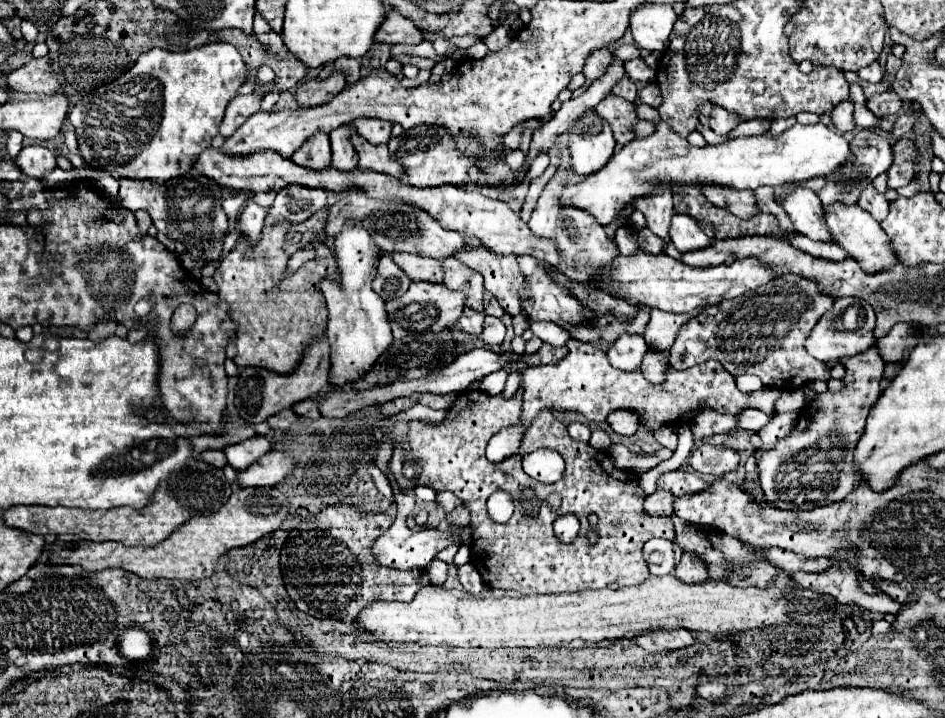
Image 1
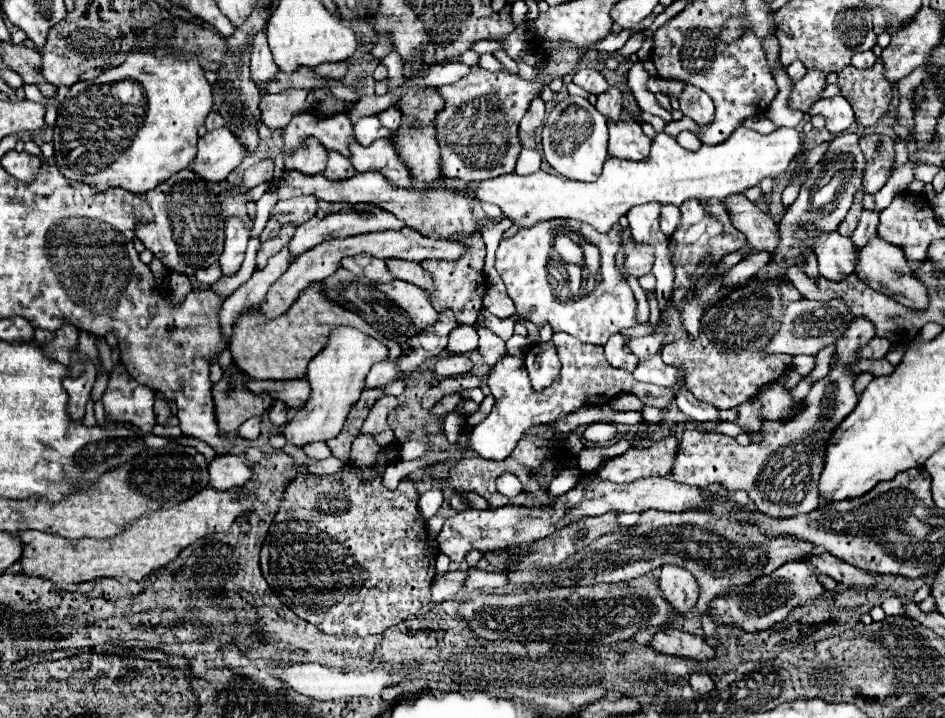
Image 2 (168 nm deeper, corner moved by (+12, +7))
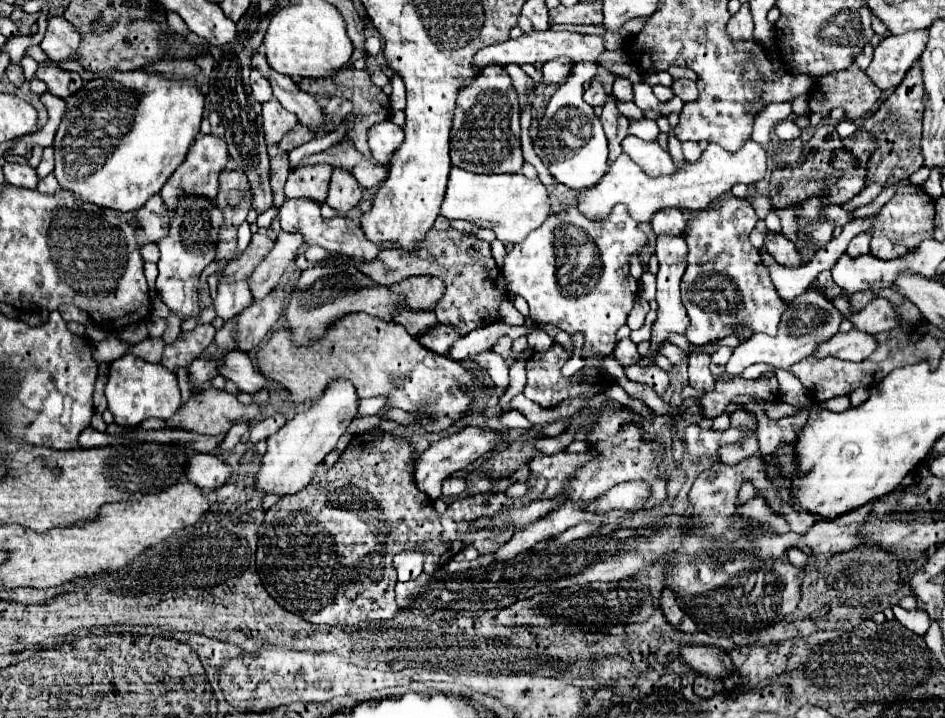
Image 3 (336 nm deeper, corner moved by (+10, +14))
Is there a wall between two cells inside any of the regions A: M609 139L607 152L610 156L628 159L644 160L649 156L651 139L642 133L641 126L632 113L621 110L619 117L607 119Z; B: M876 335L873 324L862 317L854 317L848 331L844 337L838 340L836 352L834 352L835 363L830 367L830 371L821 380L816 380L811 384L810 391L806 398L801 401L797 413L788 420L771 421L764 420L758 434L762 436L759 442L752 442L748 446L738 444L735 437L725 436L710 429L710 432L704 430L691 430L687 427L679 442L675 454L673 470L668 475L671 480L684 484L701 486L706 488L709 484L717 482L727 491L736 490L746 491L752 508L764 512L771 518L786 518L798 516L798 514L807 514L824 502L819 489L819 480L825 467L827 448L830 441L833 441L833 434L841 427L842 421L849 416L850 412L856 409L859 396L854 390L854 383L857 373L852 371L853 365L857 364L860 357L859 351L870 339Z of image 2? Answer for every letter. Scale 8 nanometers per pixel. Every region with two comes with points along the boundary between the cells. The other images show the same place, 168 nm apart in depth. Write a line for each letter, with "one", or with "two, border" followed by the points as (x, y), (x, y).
A: one
B: one

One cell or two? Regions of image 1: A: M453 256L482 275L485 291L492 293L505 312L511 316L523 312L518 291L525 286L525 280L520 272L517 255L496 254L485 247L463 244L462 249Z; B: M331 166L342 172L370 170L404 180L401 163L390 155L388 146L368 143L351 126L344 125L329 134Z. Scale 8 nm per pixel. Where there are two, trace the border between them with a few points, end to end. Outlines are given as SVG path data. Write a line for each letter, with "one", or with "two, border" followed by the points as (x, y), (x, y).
A: one
B: two, border (352, 127), (348, 139), (357, 154), (357, 167)

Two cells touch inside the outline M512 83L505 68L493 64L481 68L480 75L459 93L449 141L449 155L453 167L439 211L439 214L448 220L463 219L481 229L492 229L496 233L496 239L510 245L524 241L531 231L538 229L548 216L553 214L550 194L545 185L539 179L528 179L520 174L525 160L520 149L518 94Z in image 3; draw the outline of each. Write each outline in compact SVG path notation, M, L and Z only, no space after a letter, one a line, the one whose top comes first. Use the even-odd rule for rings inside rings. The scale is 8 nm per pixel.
M493 64L481 68L480 75L462 88L457 98L449 141L453 167L487 175L520 174L525 160L520 149L518 94L512 83L505 68Z
M452 167L448 176L447 189L439 214L446 219L460 219L478 225L481 229L492 229L496 239L510 245L526 239L531 231L535 231L552 215L550 194L539 179L528 179L521 174L479 174L471 173L458 167Z

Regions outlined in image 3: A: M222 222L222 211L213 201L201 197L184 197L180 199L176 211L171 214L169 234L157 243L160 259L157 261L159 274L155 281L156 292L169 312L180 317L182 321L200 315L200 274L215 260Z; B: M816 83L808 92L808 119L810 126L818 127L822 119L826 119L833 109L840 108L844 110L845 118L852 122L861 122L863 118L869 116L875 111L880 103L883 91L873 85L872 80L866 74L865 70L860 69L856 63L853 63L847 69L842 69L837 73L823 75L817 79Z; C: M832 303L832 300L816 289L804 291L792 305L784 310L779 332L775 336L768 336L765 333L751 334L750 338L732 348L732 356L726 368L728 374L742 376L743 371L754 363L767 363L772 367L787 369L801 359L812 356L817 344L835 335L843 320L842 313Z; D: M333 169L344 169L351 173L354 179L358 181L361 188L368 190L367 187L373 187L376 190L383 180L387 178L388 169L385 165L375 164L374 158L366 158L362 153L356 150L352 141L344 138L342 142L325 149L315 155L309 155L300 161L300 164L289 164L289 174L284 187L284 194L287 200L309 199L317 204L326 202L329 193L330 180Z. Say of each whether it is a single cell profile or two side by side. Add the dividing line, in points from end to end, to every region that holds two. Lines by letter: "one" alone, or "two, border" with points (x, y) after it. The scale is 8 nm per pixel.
A: one
B: one
C: one
D: two, border (333, 168), (327, 163), (321, 163), (301, 166), (290, 171)

